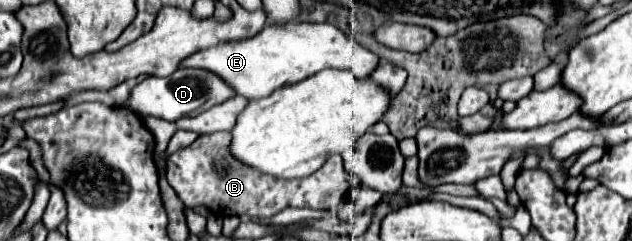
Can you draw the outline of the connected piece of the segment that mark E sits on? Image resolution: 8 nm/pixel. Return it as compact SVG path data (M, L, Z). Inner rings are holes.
M286 23L286 25L266 25L254 37L240 41L226 41L206 51L196 51L182 59L180 67L194 67L214 71L224 83L228 83L236 95L246 99L262 99L280 87L294 85L322 69L348 69L354 75L368 77L378 65L378 55L358 45L354 39L344 35L340 29L328 23Z

